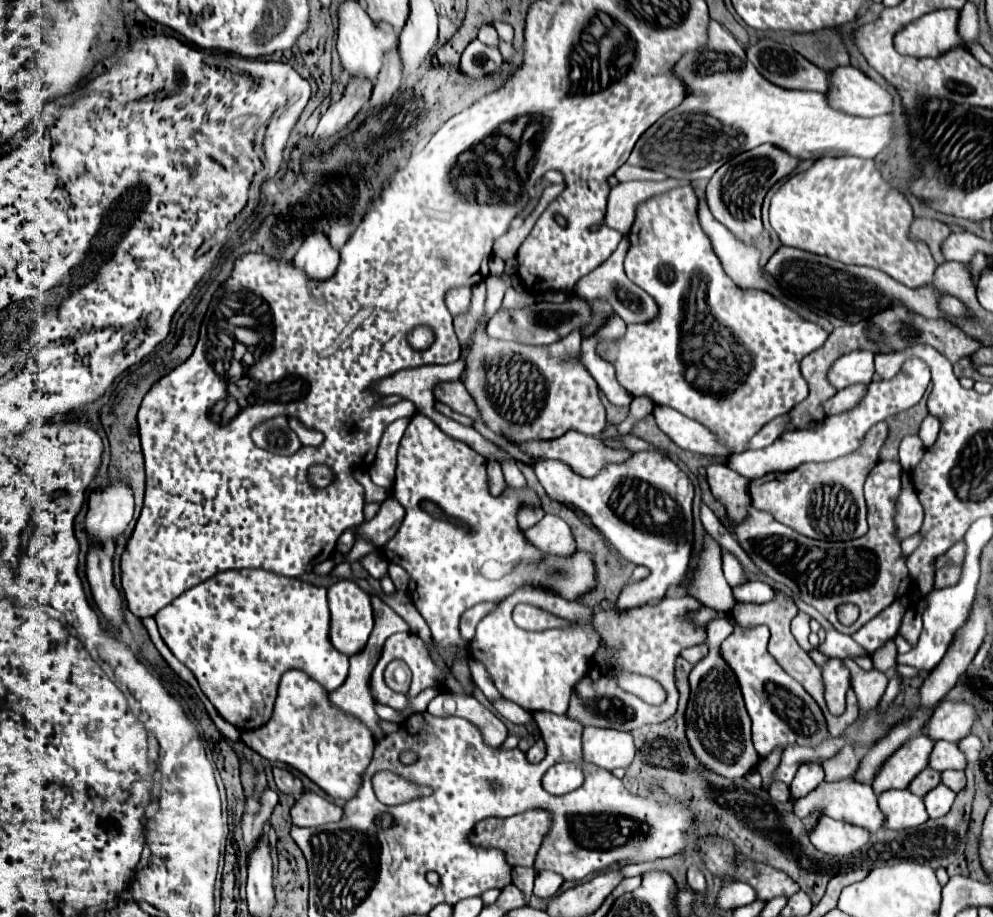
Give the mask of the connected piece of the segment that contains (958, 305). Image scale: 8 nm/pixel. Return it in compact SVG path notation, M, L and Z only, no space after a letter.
M942 296L940 306L942 306L942 310L944 310L948 316L954 316L954 318L958 318L958 316L968 316L968 310L962 306L962 302L956 300L956 298L952 298L952 296Z

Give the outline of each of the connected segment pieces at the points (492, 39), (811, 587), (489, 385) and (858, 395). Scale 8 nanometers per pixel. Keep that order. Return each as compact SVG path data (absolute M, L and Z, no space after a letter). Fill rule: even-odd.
M492 24L480 26L480 30L478 30L478 40L480 40L480 42L486 42L488 46L498 46L498 34L496 34L494 26L492 26Z
M882 460L874 466L874 470L868 474L866 484L864 484L864 494L866 494L866 504L868 504L868 526L870 530L862 538L846 540L846 542L822 542L822 540L812 540L806 536L800 536L792 528L776 522L768 512L758 512L756 508L750 510L750 518L746 522L734 524L732 530L740 542L740 546L750 554L754 564L776 584L784 584L794 596L816 608L828 622L840 632L840 634L854 634L862 624L866 624L870 618L874 618L878 612L882 612L886 606L890 606L902 592L898 584L902 582L906 572L906 556L900 550L900 542L896 540L896 528L892 524L894 518L894 502L900 492L900 464L898 462L888 462ZM844 602L852 602L860 608L860 618L852 626L842 626L836 618L836 608Z
M482 280L480 284L472 286L472 308L464 312L464 316L454 318L454 330L462 346L462 356L466 358L464 376L460 376L460 380L474 396L484 424L488 424L488 428L492 428L492 432L496 432L498 436L504 436L506 440L512 442L558 438L560 434L578 425L581 425L581 432L584 434L601 435L606 426L606 410L598 396L598 386L592 380L592 376L586 372L586 368L574 360L574 354L580 352L580 340L582 340L580 330L570 332L568 336L564 336L564 340L558 340L556 344L548 346L526 346L520 342L496 340L486 334L486 324L482 324L484 300L486 300L486 284Z
M854 384L854 386L848 386L848 388L836 392L830 400L824 402L824 414L834 416L840 412L852 410L856 404L860 404L866 390L868 390L868 384Z

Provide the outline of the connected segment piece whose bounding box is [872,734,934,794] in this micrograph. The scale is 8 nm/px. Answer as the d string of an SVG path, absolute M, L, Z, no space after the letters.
M916 734L906 740L874 776L872 788L876 794L882 794L890 788L908 788L908 784L928 766L928 756L934 748L934 740L924 734Z

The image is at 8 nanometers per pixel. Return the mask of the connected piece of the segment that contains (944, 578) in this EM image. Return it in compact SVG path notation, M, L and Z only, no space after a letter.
M944 564L942 568L938 568L934 574L934 590L958 584L962 568L964 568L964 564Z

